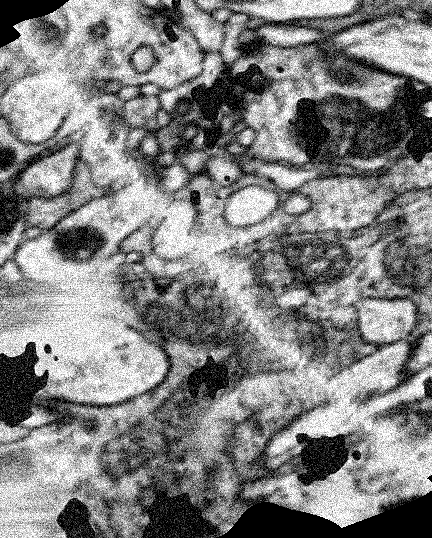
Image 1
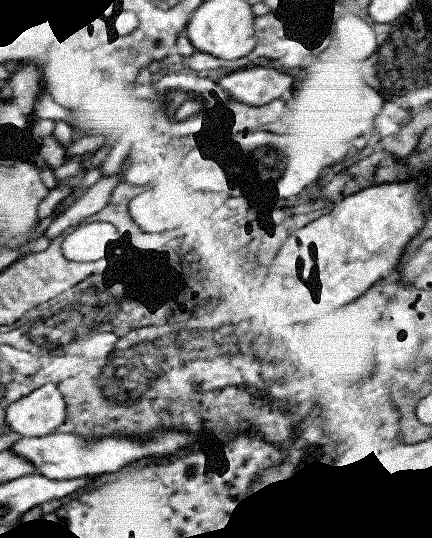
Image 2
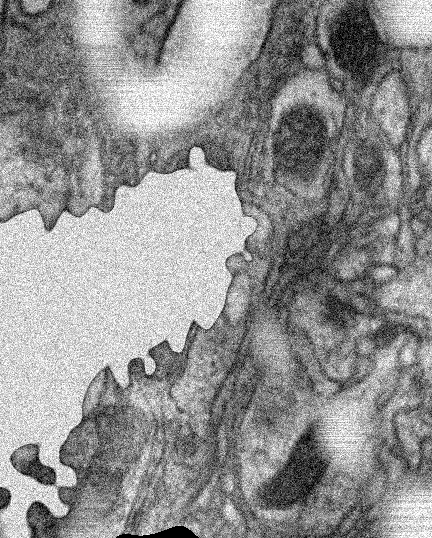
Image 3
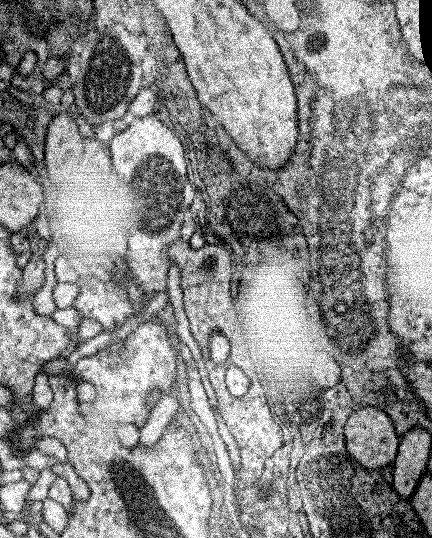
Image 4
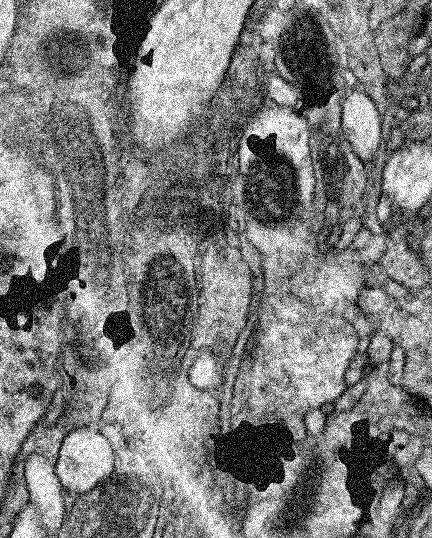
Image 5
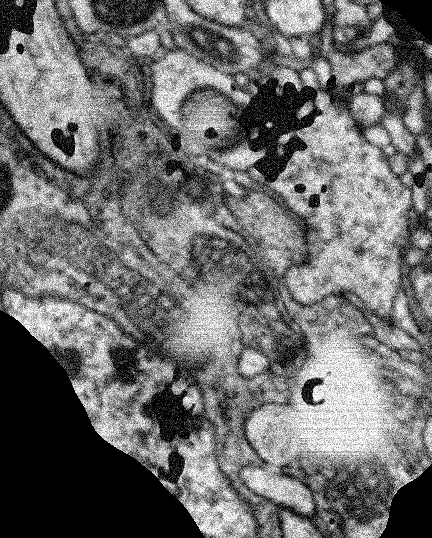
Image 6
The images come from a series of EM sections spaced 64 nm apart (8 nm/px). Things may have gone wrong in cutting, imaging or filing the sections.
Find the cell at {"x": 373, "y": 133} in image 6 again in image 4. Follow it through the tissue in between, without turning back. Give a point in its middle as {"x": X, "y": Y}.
{"x": 87, "y": 330}

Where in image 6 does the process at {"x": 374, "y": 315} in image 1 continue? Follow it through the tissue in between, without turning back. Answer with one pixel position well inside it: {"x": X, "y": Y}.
{"x": 275, "y": 431}

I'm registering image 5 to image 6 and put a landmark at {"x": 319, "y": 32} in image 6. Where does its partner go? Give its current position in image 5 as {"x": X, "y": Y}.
{"x": 406, "y": 217}

